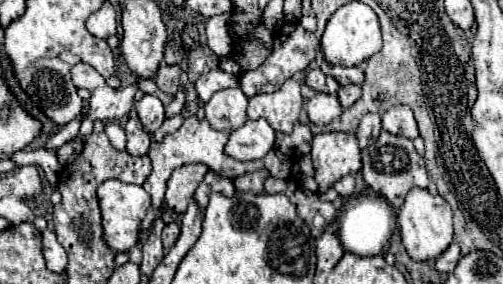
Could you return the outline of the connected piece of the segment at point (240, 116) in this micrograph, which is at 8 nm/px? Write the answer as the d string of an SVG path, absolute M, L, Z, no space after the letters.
M239 87L217 91L205 105L209 125L217 131L235 131L247 121L247 103L249 97Z

